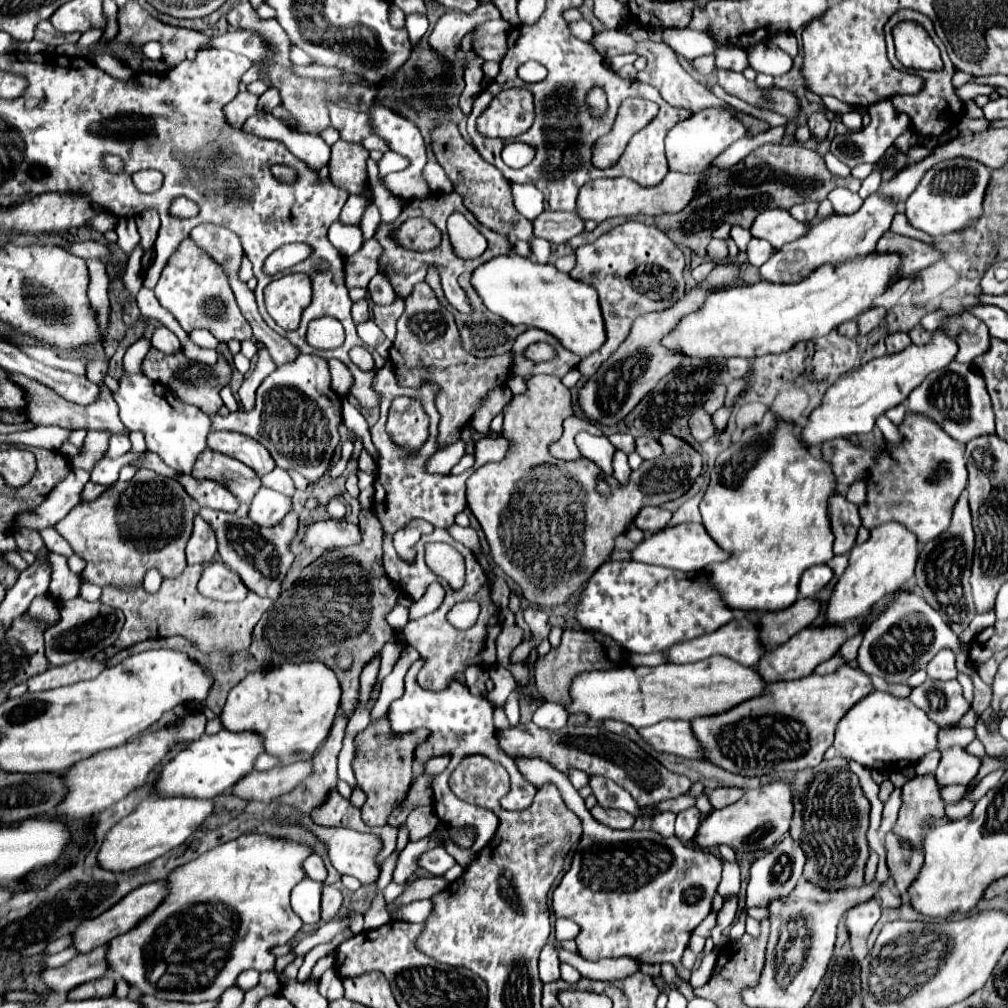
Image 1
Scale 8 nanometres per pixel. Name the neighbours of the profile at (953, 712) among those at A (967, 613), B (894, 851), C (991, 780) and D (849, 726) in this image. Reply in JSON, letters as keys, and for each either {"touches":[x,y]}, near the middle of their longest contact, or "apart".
{"A":"apart","B":"apart","C":"apart","D":{"touches":[924,712]}}

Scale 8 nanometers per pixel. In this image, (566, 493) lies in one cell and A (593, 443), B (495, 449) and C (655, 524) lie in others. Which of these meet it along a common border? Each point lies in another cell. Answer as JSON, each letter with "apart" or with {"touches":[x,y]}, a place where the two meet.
{"A":{"touches":[598,467]},"B":{"touches":[506,453]},"C":{"touches":[638,513]}}

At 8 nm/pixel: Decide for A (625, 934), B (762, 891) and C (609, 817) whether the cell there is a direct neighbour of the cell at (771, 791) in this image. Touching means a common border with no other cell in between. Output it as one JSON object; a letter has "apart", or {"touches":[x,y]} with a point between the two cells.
{"A":{"touches":[700,846]},"B":{"touches":[772,847]},"C":"apart"}

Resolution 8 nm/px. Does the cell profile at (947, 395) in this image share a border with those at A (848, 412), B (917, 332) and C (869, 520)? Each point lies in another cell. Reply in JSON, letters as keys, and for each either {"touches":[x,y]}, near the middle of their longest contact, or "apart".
{"A":{"touches":[928,375]},"B":"apart","C":{"touches":[939,425]}}

